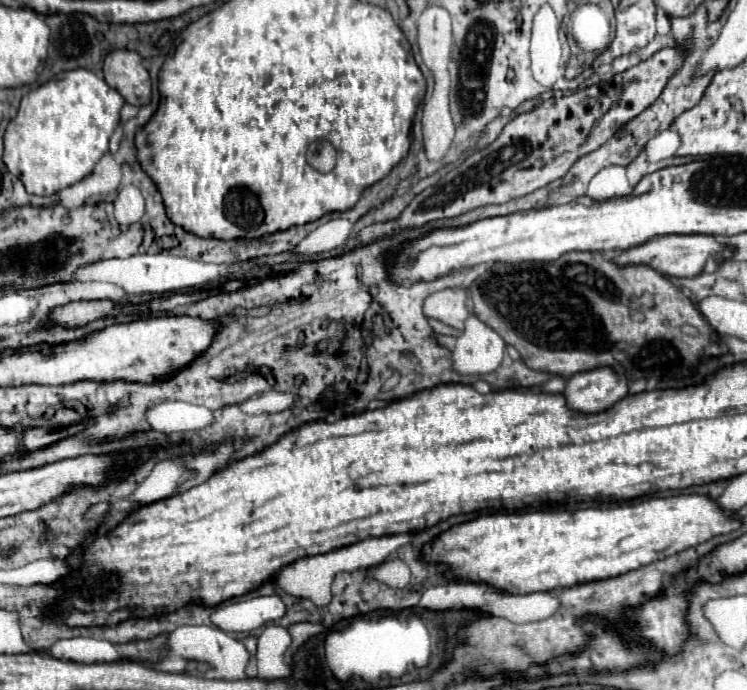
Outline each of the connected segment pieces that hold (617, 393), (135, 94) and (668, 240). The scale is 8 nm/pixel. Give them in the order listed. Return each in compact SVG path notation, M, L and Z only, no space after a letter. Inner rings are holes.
M599 367L567 379L563 395L567 407L581 413L597 413L613 407L613 403L623 399L627 391L629 385L623 375L617 375L609 367Z
M111 51L105 57L103 73L109 87L119 91L127 103L141 107L151 101L151 79L135 51Z
M657 235L657 237L645 241L637 247L621 251L611 261L619 267L647 265L647 267L655 269L657 273L669 275L669 277L693 277L693 275L699 275L703 271L703 265L711 253L719 253L723 249L725 249L725 245L717 243L709 235Z

